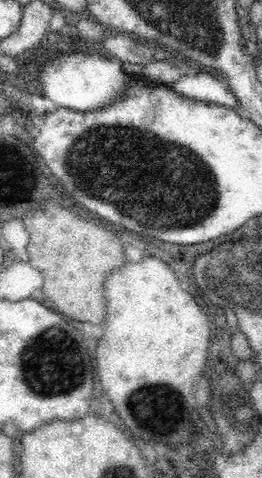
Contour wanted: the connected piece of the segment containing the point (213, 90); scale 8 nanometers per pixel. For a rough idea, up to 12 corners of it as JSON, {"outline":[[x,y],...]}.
{"outline":[[195,68],[167,88],[178,96],[237,108],[224,80]]}

